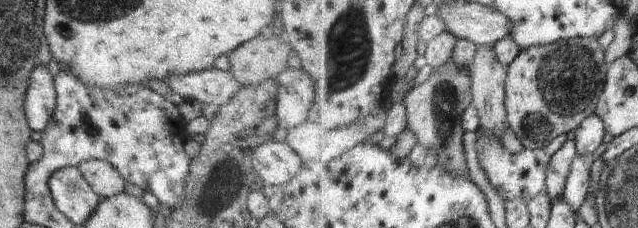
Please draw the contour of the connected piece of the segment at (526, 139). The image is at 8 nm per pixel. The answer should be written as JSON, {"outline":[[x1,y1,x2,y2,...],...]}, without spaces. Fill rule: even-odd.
{"outline":[[589,37,570,38,521,51,517,60,508,68,506,103,512,130,525,147,545,148,559,138,559,135,569,134,581,128,587,118,597,113,605,92,610,66,605,51,599,38]]}

